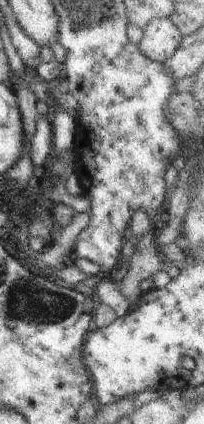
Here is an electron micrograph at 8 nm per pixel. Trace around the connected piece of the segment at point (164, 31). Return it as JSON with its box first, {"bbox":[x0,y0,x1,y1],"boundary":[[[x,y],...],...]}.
{"bbox":[137,18,183,64],"boundary":[[[169,18],[152,19],[143,33],[137,46],[150,60],[160,64],[177,51],[183,37],[180,29]]]}

